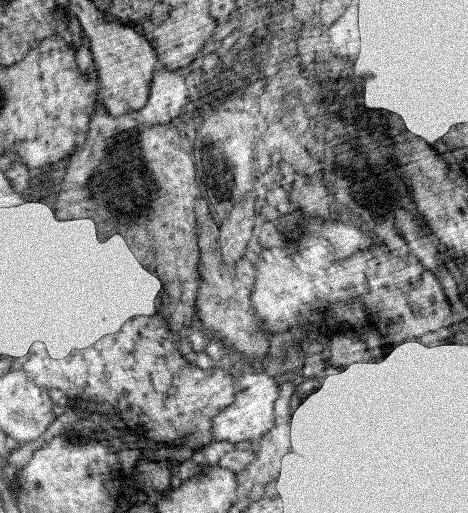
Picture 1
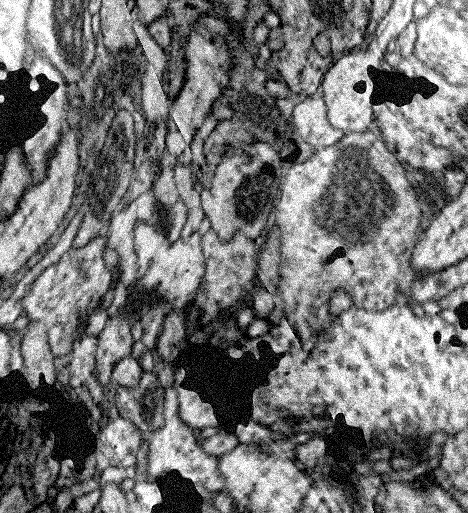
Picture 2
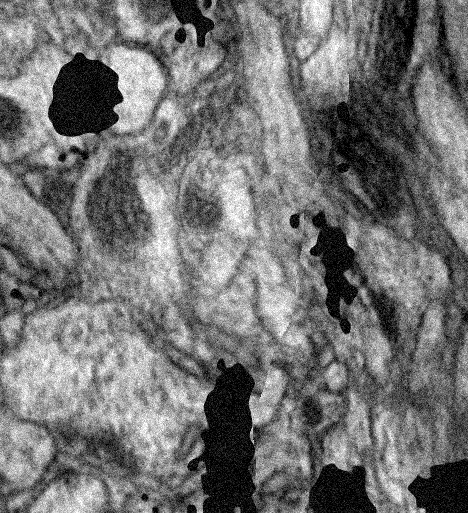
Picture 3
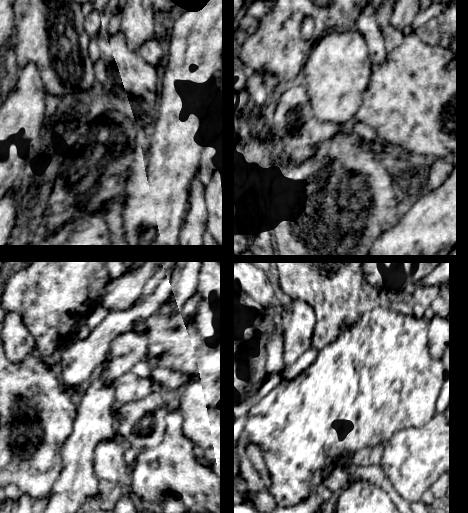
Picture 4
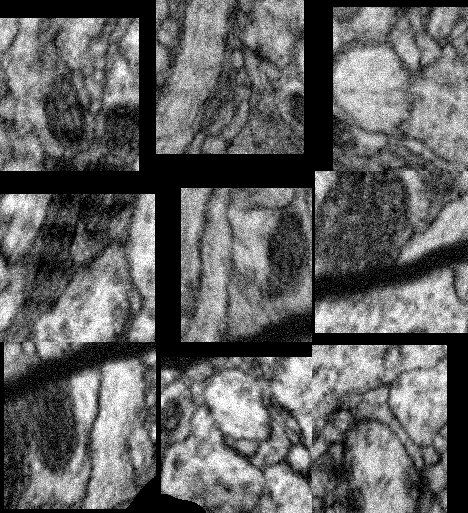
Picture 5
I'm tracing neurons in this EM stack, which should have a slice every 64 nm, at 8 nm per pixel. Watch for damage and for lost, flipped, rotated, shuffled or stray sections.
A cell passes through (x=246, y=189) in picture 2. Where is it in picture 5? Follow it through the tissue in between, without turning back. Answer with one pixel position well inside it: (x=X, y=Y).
(x=272, y=263)

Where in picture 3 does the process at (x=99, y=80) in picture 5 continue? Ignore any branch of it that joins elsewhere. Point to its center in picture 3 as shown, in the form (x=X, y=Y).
(x=364, y=16)

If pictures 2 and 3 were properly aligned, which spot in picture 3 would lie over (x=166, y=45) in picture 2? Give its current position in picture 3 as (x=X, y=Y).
(x=303, y=55)

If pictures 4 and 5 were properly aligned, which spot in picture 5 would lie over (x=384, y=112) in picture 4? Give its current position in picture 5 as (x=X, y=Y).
(x=427, y=124)

